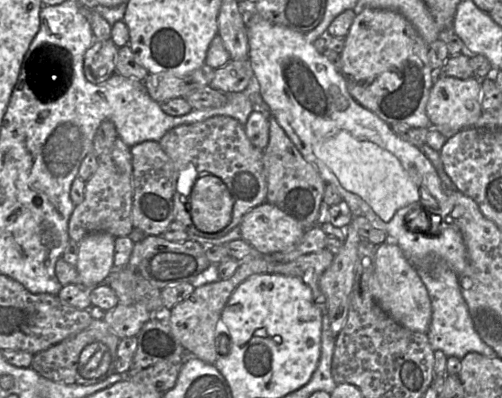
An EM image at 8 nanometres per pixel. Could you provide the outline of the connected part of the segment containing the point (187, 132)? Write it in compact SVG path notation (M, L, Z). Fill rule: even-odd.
M214 116L201 122L179 125L169 130L159 144L178 171L177 192L174 196L175 221L183 225L189 236L197 235L210 239L223 237L240 225L249 210L266 201L267 181L263 150L250 142L245 127L238 120L228 116ZM201 173L210 173L220 178L234 199L230 223L216 233L200 231L194 225L190 214L189 196Z

